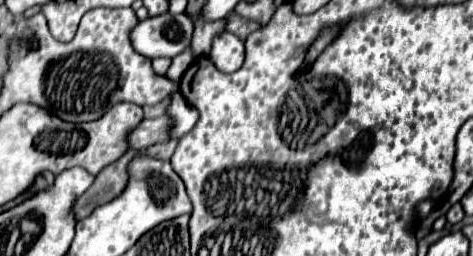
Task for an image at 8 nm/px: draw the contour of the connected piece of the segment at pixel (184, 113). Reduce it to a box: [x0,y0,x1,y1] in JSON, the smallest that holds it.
[168,93,199,137]

